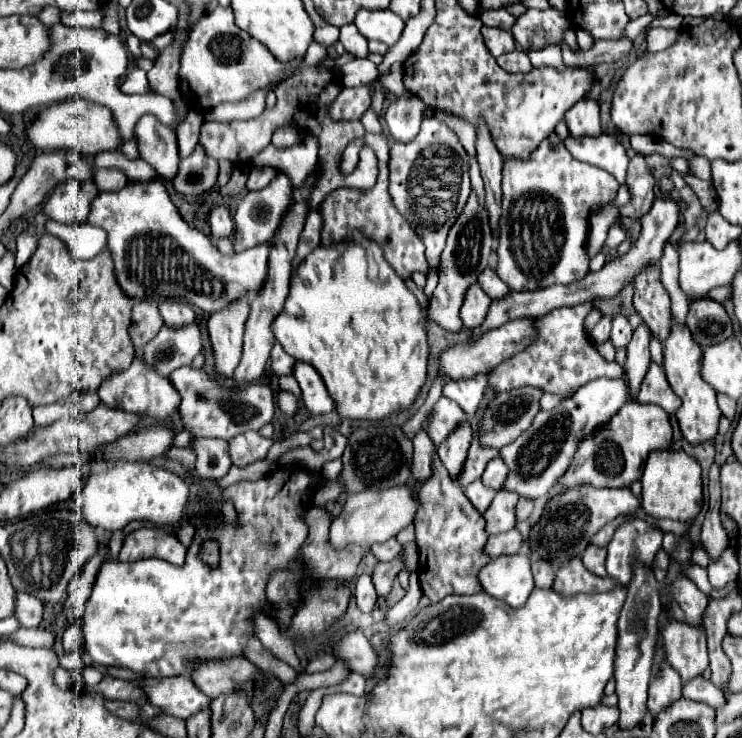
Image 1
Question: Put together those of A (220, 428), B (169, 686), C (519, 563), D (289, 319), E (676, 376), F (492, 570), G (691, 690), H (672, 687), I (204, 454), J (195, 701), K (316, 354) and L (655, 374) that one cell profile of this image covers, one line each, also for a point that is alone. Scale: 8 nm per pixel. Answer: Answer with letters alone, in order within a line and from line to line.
A
B J
C F
D K
E
G
H
I
L

